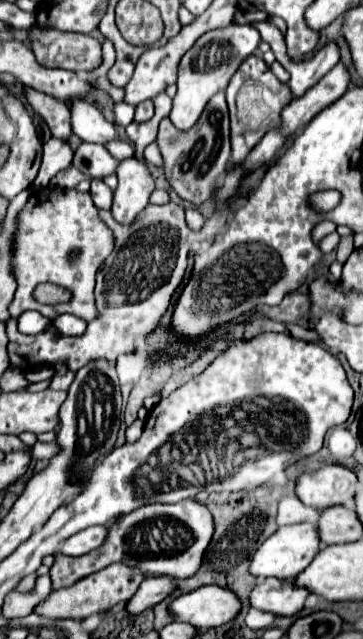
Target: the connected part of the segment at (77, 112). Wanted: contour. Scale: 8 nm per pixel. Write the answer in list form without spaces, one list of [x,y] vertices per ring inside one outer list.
[[[81,98],[73,100],[71,126],[73,126],[73,134],[79,136],[83,142],[107,144],[119,138],[115,124],[105,120],[103,114],[91,102]]]

